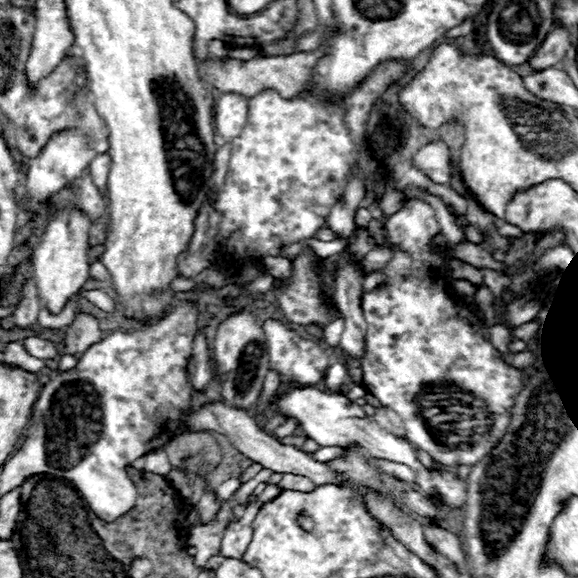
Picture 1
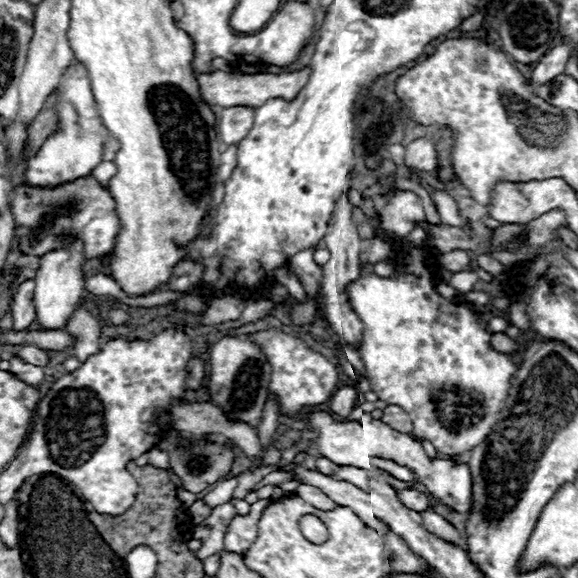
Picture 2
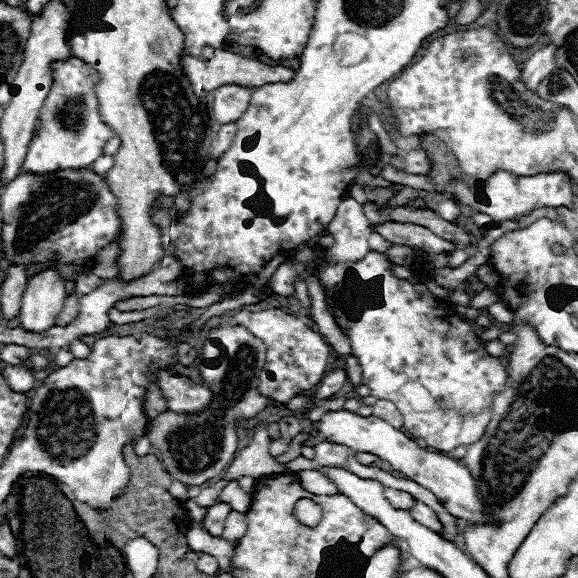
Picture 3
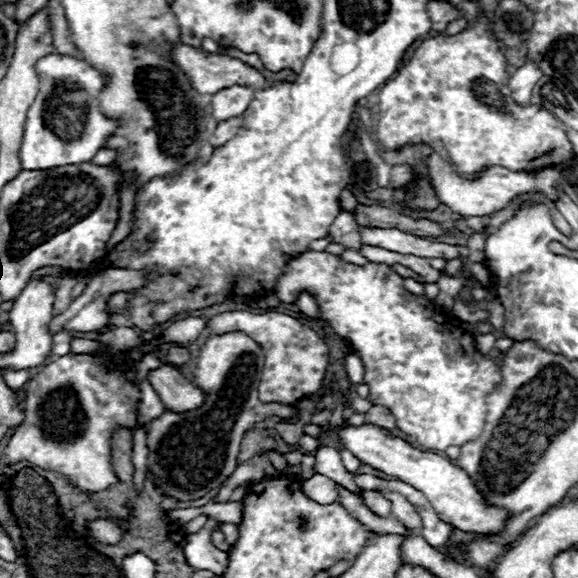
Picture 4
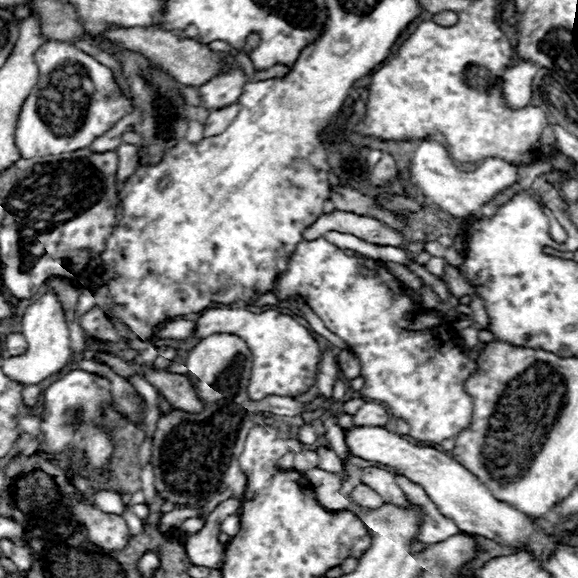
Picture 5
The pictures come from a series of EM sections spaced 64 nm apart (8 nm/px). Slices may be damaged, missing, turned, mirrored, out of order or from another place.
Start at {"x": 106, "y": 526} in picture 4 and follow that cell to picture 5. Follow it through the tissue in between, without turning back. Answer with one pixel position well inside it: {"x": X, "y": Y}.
{"x": 108, "y": 532}

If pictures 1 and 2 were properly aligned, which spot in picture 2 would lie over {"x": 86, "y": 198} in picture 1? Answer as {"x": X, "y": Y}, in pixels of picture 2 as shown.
{"x": 88, "y": 204}

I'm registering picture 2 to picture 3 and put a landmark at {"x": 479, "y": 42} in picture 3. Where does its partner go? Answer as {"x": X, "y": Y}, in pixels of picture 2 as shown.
{"x": 484, "y": 46}

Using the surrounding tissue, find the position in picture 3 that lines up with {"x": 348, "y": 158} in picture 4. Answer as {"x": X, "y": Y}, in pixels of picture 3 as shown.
{"x": 352, "y": 147}

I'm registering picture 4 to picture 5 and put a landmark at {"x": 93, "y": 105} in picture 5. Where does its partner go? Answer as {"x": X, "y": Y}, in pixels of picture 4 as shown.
{"x": 95, "y": 113}

